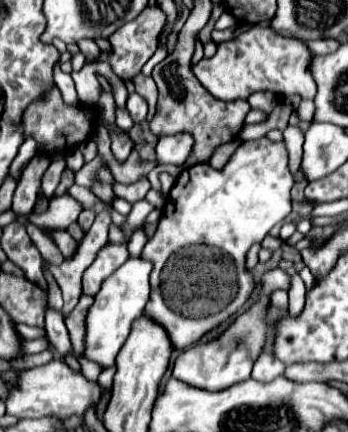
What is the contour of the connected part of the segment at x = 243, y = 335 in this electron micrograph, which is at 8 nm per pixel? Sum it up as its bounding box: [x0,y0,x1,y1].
[174,269,290,391]

